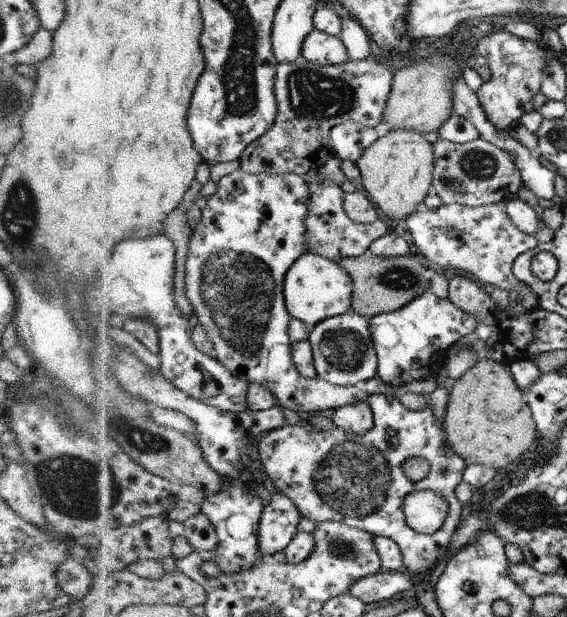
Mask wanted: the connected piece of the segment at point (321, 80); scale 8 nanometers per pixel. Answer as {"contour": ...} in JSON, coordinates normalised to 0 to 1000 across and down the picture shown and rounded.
{"contour":[[[661,83],[640,99],[614,99],[610,104],[589,107],[568,107],[545,99],[531,91],[520,100],[499,100],[492,104],[492,118],[487,135],[487,147],[492,169],[492,190],[478,212],[460,225],[446,230],[425,254],[425,274],[446,282],[527,282],[543,287],[584,254],[594,254],[586,230],[586,212],[591,204],[626,194],[642,204],[661,207],[675,196],[675,180],[681,180],[690,147],[690,115],[665,99],[668,84]]]}

